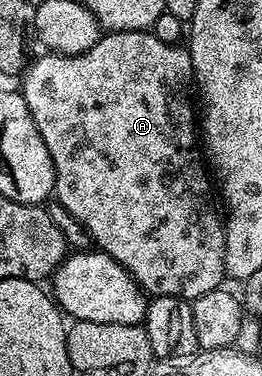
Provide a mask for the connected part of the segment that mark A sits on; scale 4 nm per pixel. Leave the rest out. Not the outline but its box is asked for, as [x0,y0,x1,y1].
[19,30,227,300]

